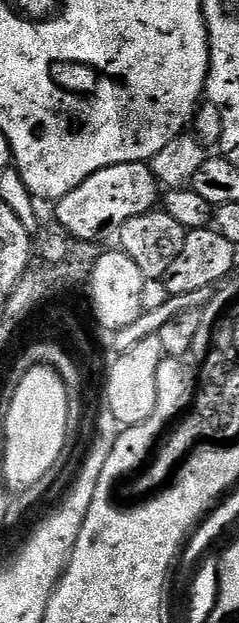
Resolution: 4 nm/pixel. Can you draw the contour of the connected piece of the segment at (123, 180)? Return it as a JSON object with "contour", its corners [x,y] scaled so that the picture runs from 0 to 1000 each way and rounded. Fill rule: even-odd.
{"contour":[[[531,260],[477,263],[393,276],[310,308],[276,308],[276,315],[230,319],[230,361],[276,366],[293,379],[347,388],[414,390],[418,382],[452,382],[490,374],[527,353],[582,343],[615,343],[674,323],[678,300],[657,292],[632,265],[611,260]]]}

